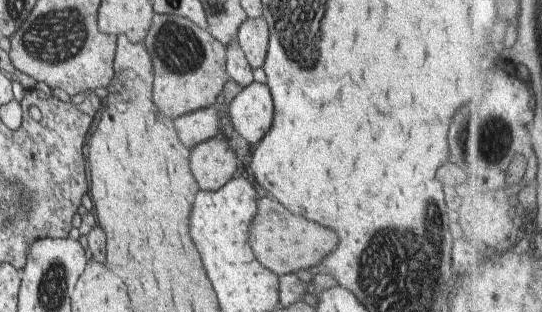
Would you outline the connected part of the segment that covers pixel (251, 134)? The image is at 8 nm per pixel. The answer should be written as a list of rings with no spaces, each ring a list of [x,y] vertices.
[[[252,82],[243,87],[229,104],[228,115],[230,117],[226,120],[226,130],[234,130],[249,144],[256,145],[270,131],[274,121],[274,101],[267,84]]]

